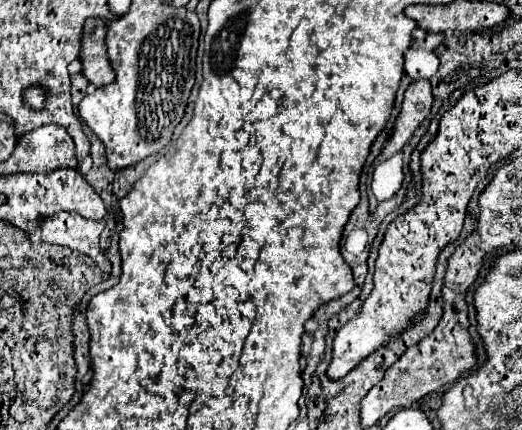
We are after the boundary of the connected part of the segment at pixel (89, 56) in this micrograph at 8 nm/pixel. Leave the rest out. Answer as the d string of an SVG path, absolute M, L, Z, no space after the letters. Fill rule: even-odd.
M88 19L84 25L80 53L80 59L84 63L82 75L94 87L104 87L106 83L112 83L116 77L110 59L106 57L106 29L108 29L106 19Z

